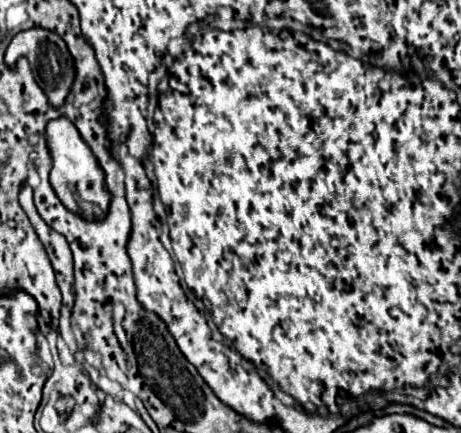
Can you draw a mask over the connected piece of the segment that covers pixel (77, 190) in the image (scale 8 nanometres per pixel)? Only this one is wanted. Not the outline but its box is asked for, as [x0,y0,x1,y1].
[47,120,111,222]

